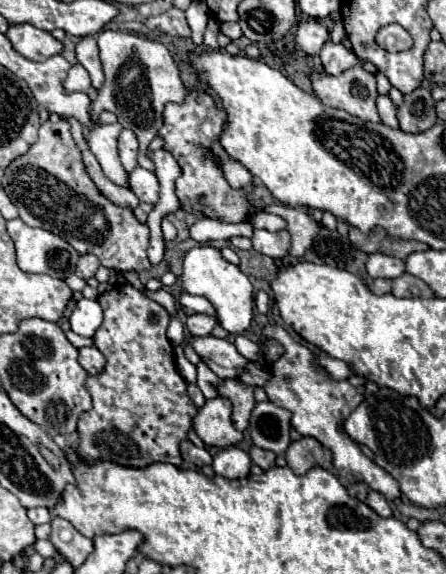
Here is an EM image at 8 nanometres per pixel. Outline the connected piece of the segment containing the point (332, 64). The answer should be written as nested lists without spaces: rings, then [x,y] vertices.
[[[327,40],[319,56],[321,56],[321,62],[323,62],[323,70],[333,74],[333,76],[337,76],[343,70],[349,70],[357,64],[357,56],[343,42],[333,44],[331,40]]]

